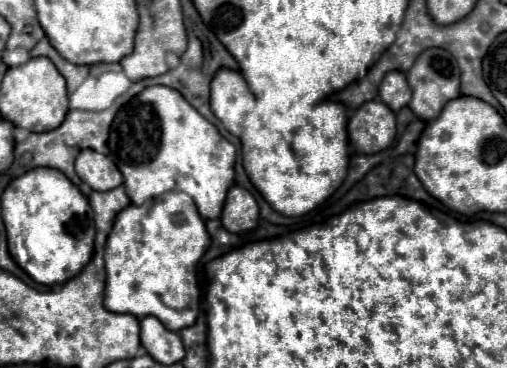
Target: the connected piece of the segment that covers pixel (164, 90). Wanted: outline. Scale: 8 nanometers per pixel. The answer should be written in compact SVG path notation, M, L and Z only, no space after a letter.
M148 86L124 104L120 120L112 122L108 148L124 176L130 202L138 206L156 194L180 190L196 202L200 216L210 220L220 216L226 192L234 184L236 146L170 86Z

